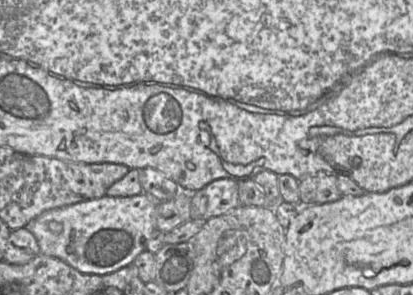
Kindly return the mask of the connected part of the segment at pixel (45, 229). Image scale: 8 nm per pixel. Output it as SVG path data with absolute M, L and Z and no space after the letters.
M146 193L127 197L103 196L47 210L25 228L36 238L41 254L58 258L84 274L105 275L133 263L144 250L156 229L156 201Z

